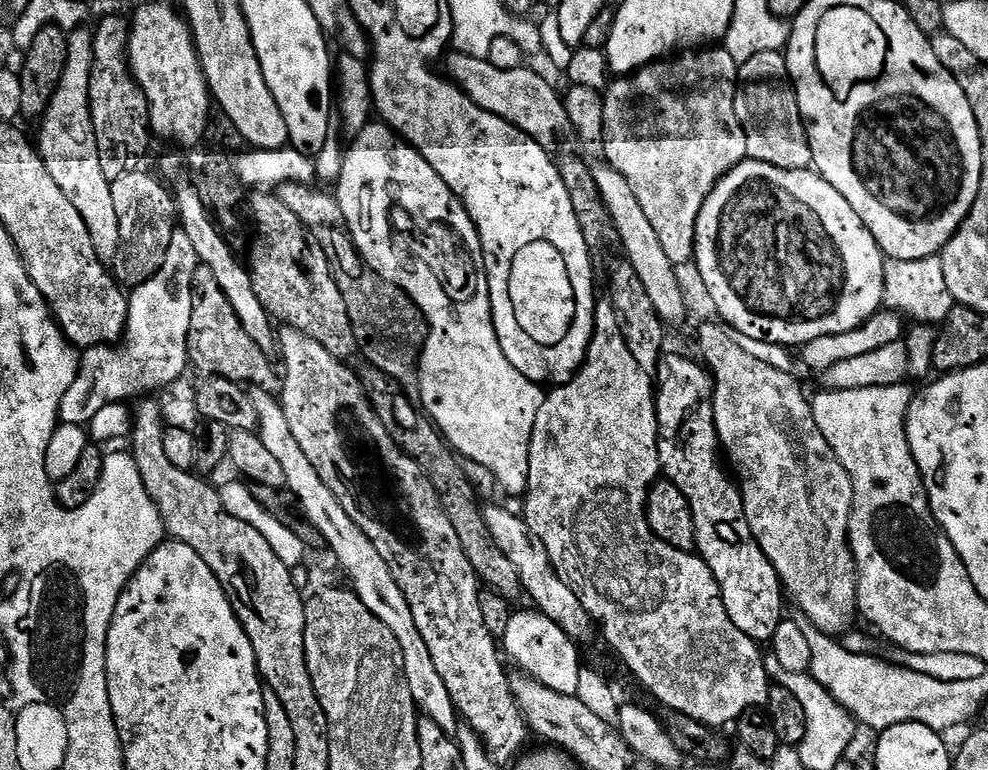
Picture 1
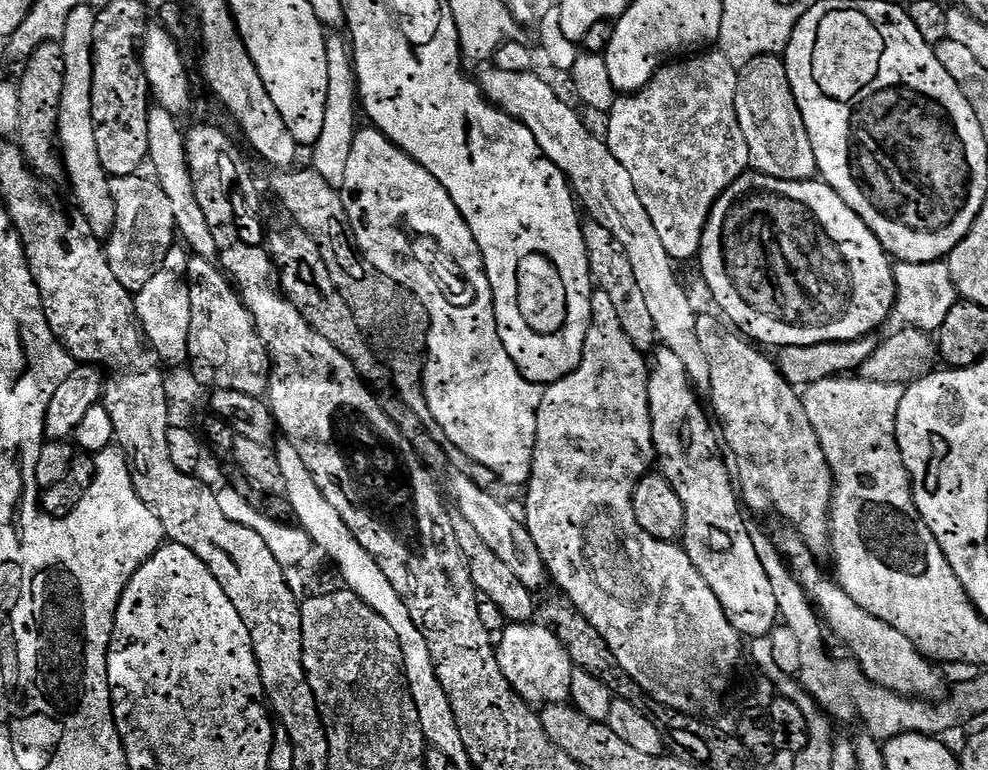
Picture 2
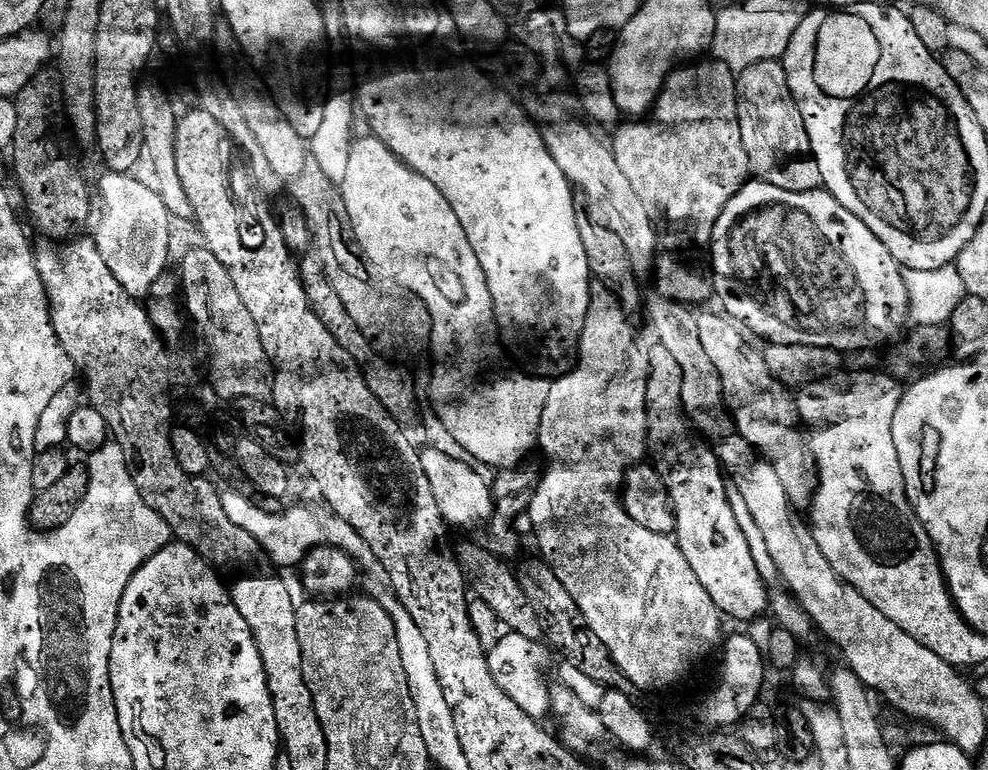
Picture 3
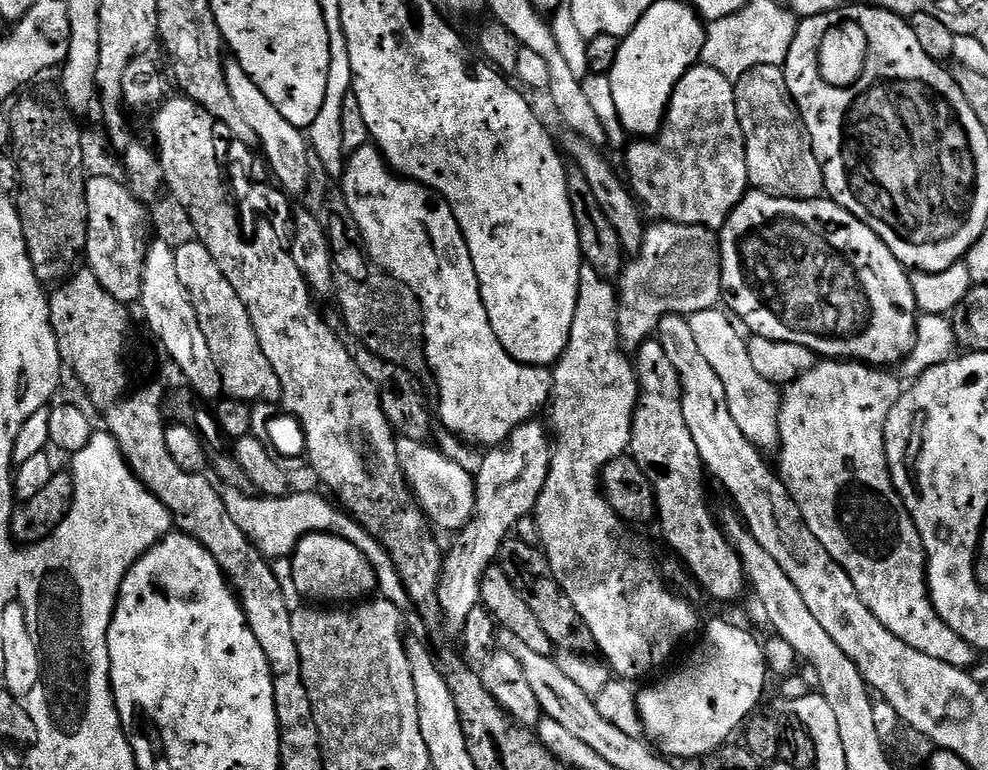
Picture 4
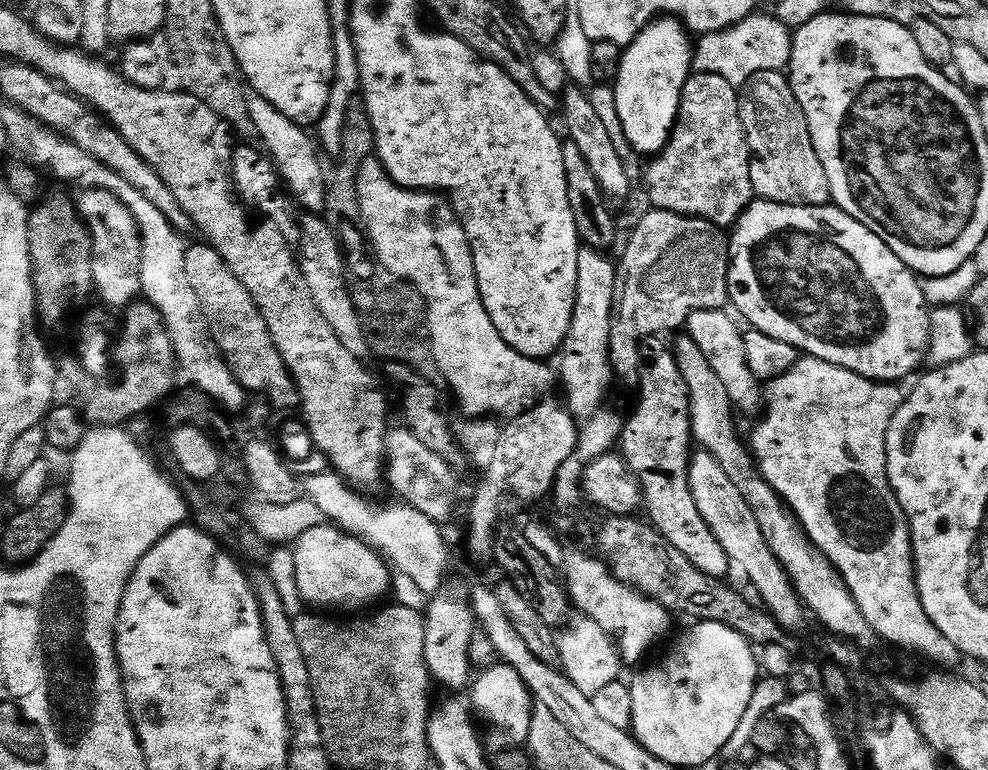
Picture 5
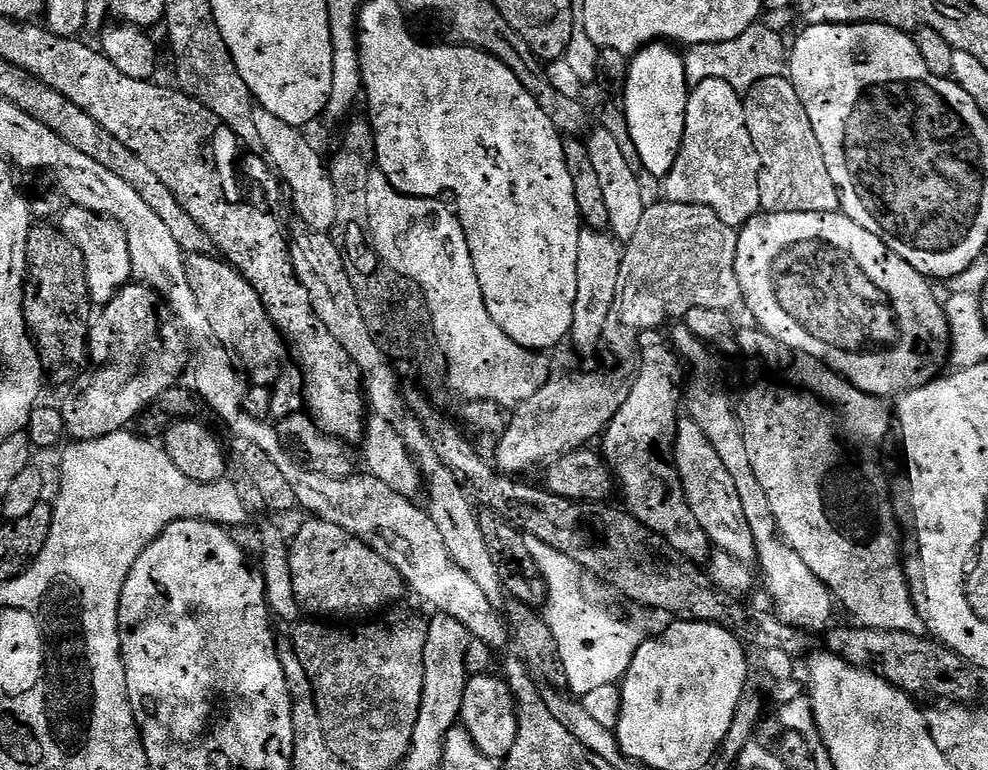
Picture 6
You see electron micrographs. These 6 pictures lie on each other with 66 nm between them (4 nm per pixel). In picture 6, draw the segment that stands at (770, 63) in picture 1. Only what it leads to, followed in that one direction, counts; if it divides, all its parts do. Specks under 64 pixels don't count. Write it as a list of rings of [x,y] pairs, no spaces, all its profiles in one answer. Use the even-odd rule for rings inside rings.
[[[787,75],[762,78],[742,96],[746,114],[746,130],[754,142],[756,157],[760,159],[760,206],[765,212],[838,212],[840,199],[830,182],[818,134],[810,126],[810,114],[798,98]]]

